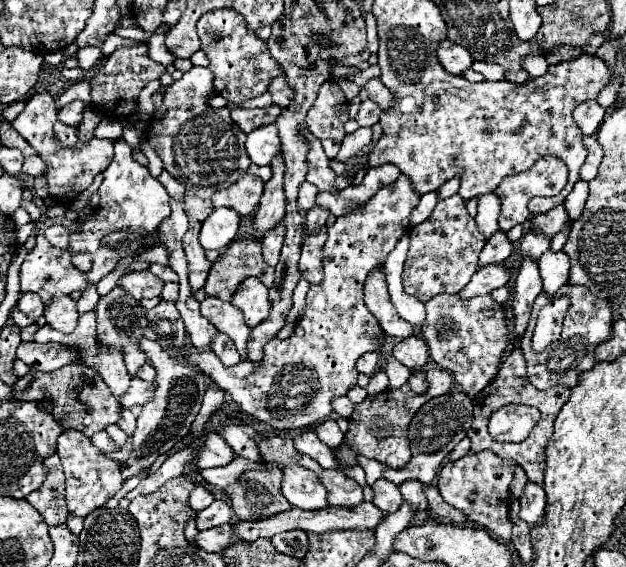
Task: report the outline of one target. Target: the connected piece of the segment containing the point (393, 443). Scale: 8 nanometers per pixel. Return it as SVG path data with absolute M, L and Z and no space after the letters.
M430 367L426 371L426 381L428 381L428 391L418 395L412 393L410 385L402 385L400 389L386 389L374 397L366 397L362 403L354 405L354 413L348 419L350 421L350 431L346 433L346 441L338 449L338 461L340 467L346 469L356 463L358 455L364 455L368 459L376 459L392 469L400 469L410 461L410 441L408 441L408 425L414 417L414 413L432 397L444 395L450 385L452 385L452 375L444 369L434 369Z

